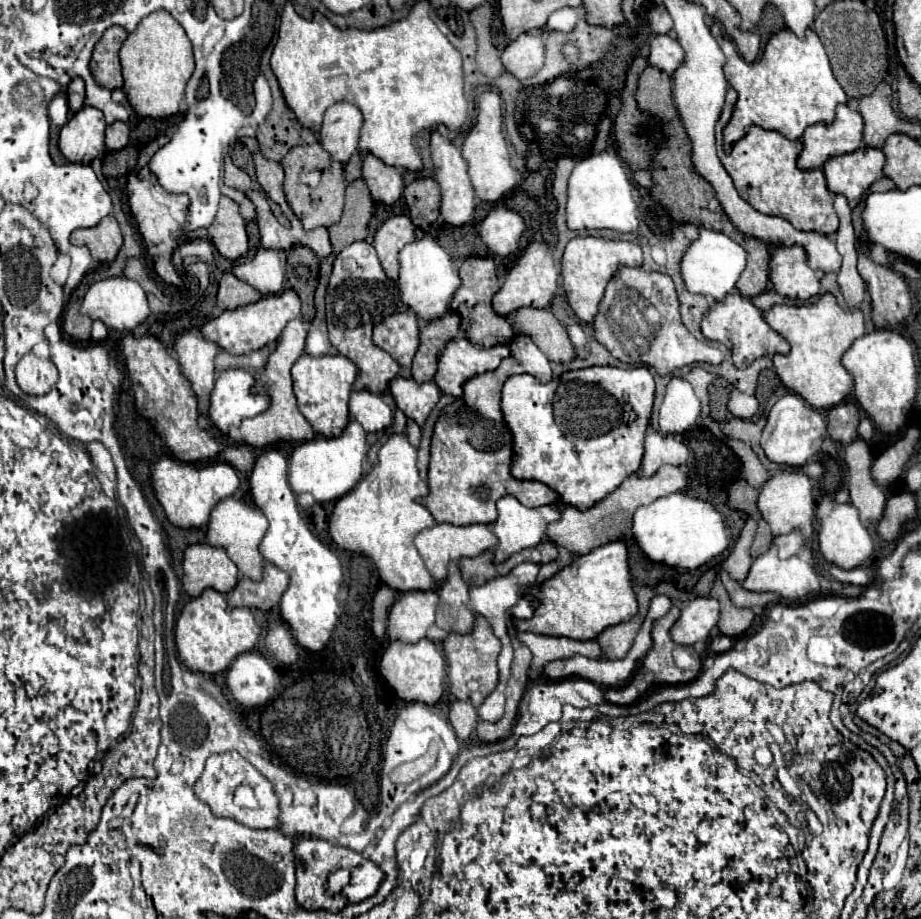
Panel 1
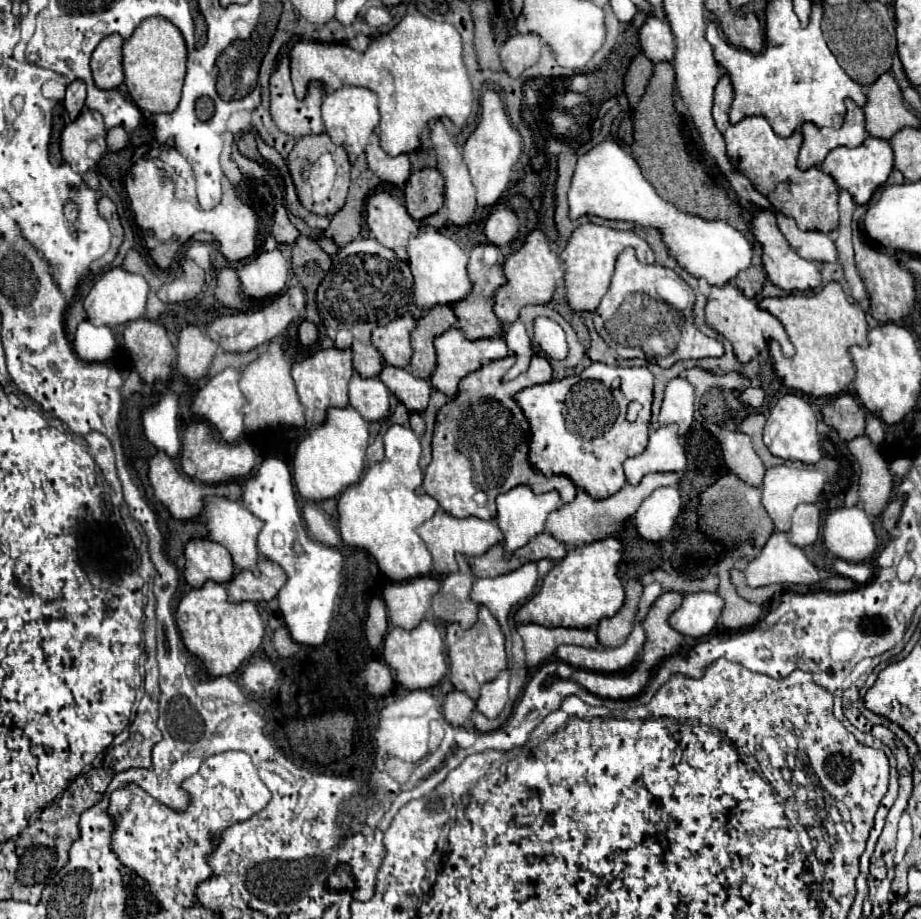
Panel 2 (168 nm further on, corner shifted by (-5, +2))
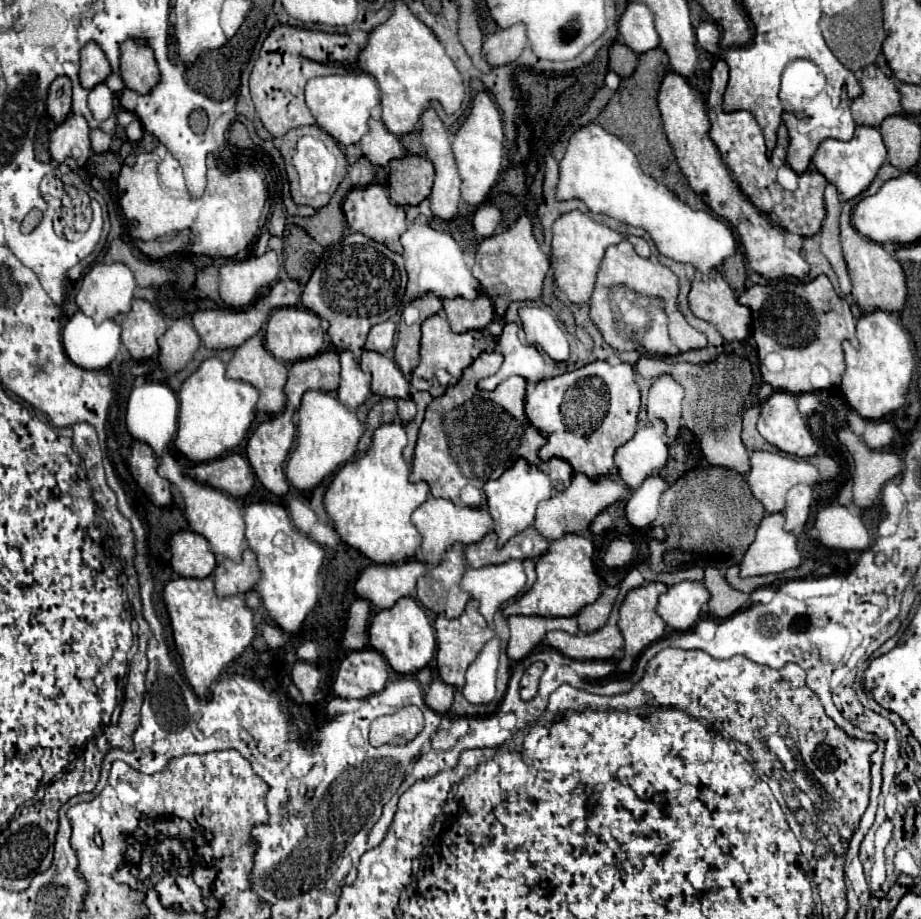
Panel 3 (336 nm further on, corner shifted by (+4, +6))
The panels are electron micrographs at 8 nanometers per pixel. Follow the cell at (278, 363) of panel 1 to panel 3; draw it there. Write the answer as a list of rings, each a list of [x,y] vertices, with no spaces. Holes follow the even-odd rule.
[[[258,335],[248,339],[248,343],[240,345],[236,349],[232,361],[226,365],[228,379],[246,381],[246,383],[254,385],[260,391],[260,399],[256,403],[256,411],[270,413],[270,415],[278,415],[286,407],[286,393],[284,393],[284,385],[286,385],[286,377],[288,377],[286,373],[288,373],[288,367],[282,361],[278,361],[272,353],[268,353],[264,349],[264,343],[262,343],[262,339]]]

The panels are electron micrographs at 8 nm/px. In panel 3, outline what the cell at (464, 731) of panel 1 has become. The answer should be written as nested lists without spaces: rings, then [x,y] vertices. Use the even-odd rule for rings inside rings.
[[[436,679],[436,681],[432,681],[432,685],[430,685],[424,699],[426,699],[426,705],[432,711],[436,711],[440,715],[446,715],[452,707],[452,701],[454,701],[454,687],[440,681],[440,679]]]

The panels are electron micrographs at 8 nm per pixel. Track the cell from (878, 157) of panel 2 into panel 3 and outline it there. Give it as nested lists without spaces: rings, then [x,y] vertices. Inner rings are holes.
[[[856,127],[856,133],[850,141],[826,139],[824,143],[820,143],[818,151],[812,157],[814,167],[828,179],[828,183],[836,185],[842,201],[850,201],[862,191],[866,191],[884,161],[886,161],[886,147],[880,131],[874,127]]]

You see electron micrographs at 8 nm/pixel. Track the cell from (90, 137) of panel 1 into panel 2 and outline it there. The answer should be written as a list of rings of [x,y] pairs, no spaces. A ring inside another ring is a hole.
[[[83,109],[81,115],[61,133],[61,155],[73,171],[85,173],[93,169],[107,151],[107,129],[97,111]]]

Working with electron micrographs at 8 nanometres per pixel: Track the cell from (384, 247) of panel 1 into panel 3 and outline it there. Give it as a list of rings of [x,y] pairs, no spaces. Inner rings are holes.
[[[370,183],[368,187],[358,187],[352,189],[346,199],[344,199],[344,215],[346,221],[350,225],[350,229],[364,233],[366,237],[384,243],[390,251],[402,253],[402,245],[400,245],[400,235],[408,229],[408,221],[406,221],[406,213],[404,207],[396,207],[390,203],[390,193],[386,187],[378,185],[378,183]]]

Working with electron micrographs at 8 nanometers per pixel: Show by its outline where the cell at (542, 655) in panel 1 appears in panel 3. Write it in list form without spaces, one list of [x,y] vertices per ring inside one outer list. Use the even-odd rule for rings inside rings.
[[[514,615],[508,617],[510,627],[510,641],[508,641],[508,657],[512,661],[524,659],[542,639],[548,631],[566,631],[570,635],[578,633],[578,623],[574,617],[524,617]]]

